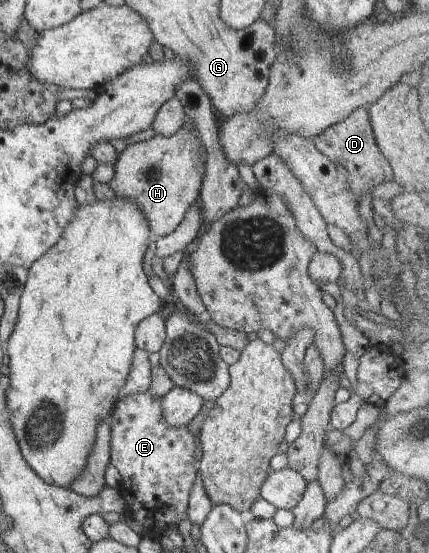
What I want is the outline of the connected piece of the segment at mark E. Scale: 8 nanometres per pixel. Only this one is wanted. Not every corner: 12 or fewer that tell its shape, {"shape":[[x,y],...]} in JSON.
{"shape":[[150,389],[111,415],[111,463],[144,535],[187,517],[196,435]]}

